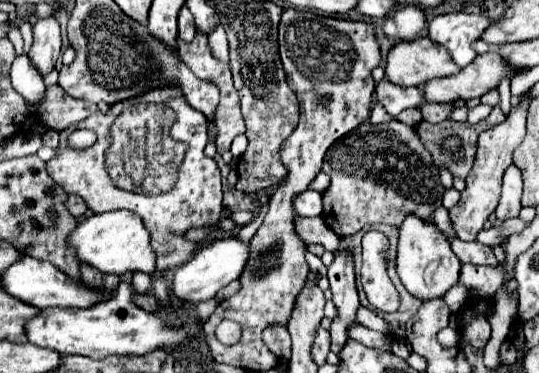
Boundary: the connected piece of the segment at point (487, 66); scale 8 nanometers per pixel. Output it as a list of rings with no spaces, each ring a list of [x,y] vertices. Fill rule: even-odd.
[[[483,53],[483,55],[477,55],[459,73],[449,75],[449,77],[439,77],[439,79],[433,79],[433,81],[427,81],[421,91],[423,91],[423,99],[429,101],[429,103],[449,103],[449,101],[455,103],[459,99],[469,101],[473,97],[481,97],[489,89],[495,89],[503,77],[513,77],[513,69],[507,69],[503,65],[503,59],[497,53]]]

